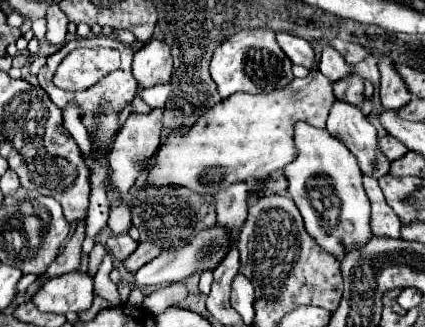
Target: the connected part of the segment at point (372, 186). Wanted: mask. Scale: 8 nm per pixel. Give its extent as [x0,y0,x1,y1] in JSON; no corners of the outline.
[363,176,401,238]

